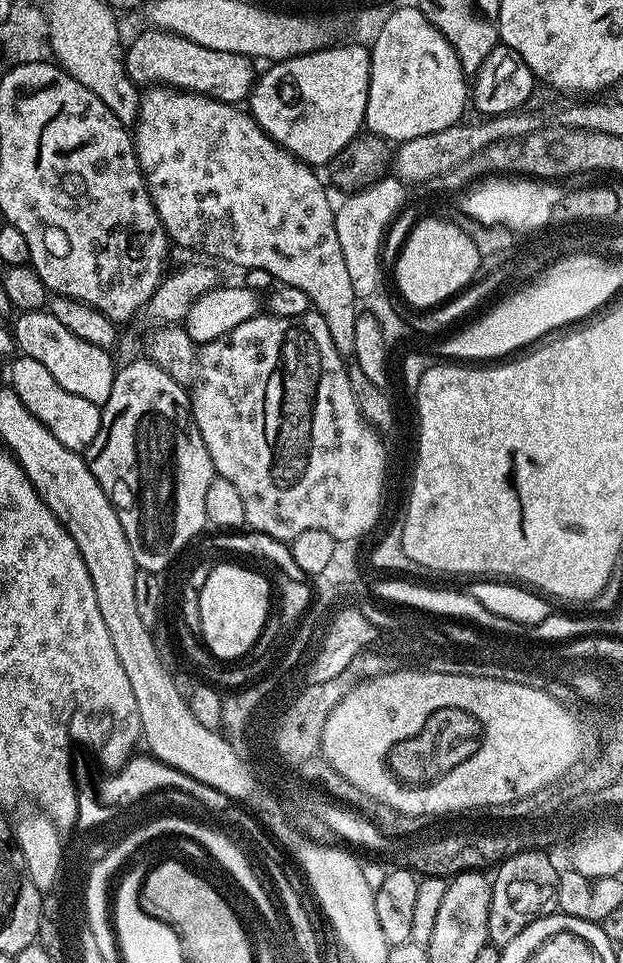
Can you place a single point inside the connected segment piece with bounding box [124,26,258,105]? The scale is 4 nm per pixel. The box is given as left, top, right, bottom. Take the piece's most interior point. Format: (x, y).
(158, 55)

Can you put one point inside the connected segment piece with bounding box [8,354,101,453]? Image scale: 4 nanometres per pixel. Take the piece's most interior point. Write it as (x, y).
(74, 422)

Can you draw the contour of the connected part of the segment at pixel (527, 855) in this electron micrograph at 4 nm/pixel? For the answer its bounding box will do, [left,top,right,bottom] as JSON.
[488,850,561,946]

